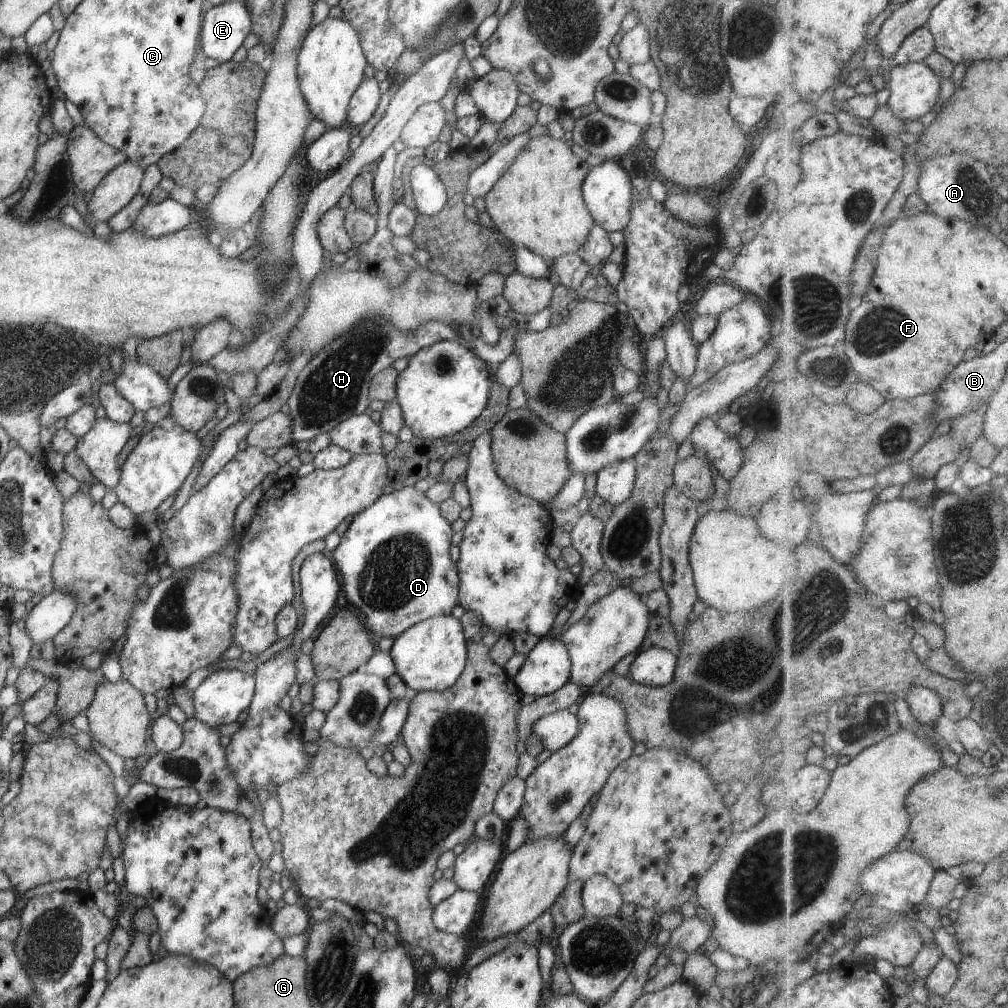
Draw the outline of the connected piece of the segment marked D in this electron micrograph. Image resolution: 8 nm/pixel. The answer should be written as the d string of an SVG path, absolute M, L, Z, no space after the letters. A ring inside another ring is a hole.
M403 487L400 490L394 490L390 493L383 493L373 504L360 510L354 514L351 522L348 524L347 529L339 539L339 543L332 550L331 556L333 557L335 569L338 570L341 576L342 592L345 593L345 598L354 606L363 612L364 622L367 630L371 632L374 638L380 637L396 637L404 630L407 630L411 625L439 615L449 615L451 609L458 604L458 584L459 575L456 563L451 561L449 557L449 544L451 538L450 522L447 522L441 516L438 504L431 502L424 492L417 491L412 487Z

